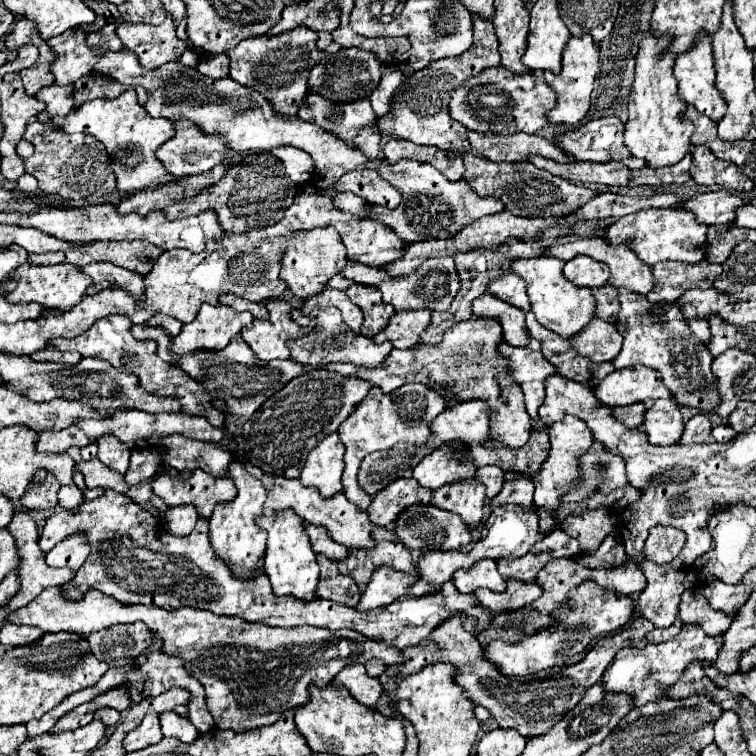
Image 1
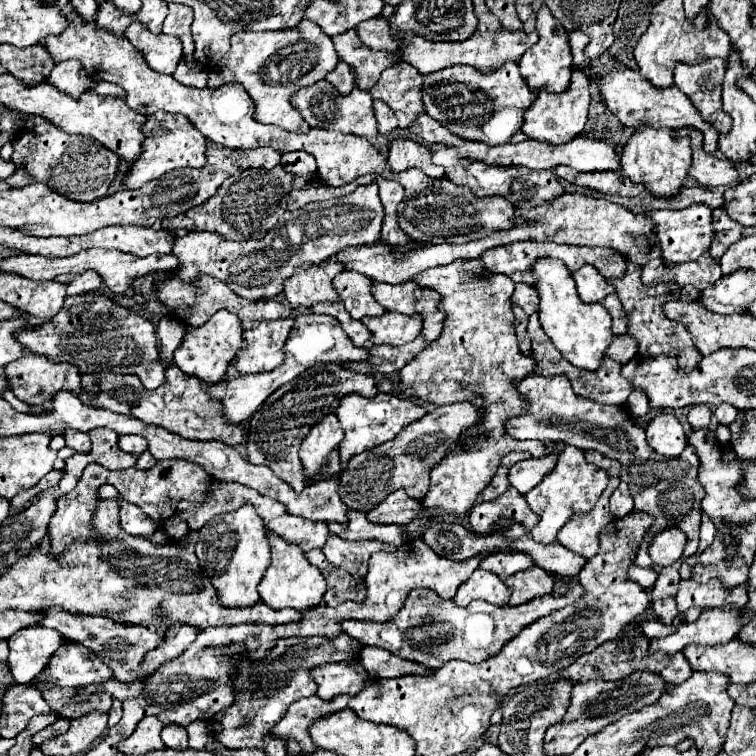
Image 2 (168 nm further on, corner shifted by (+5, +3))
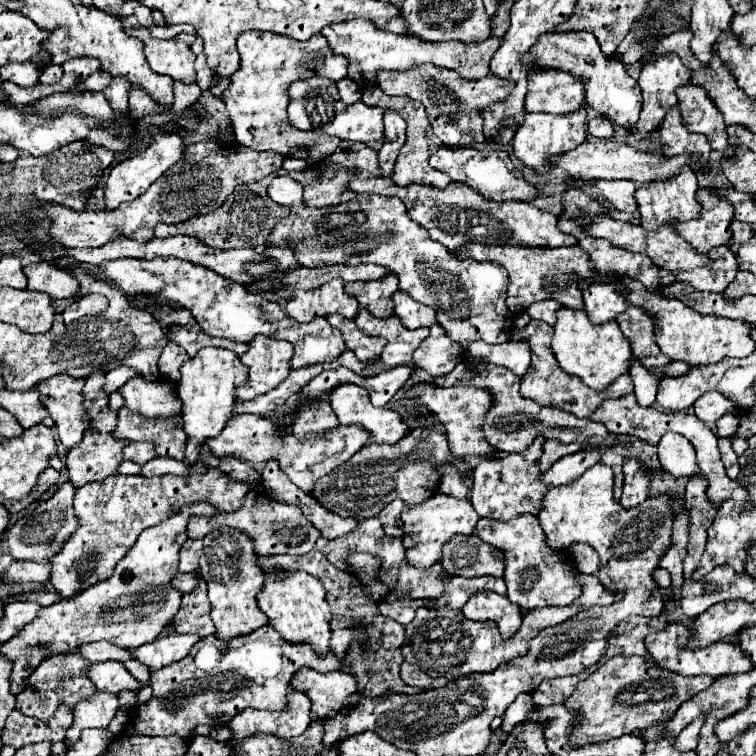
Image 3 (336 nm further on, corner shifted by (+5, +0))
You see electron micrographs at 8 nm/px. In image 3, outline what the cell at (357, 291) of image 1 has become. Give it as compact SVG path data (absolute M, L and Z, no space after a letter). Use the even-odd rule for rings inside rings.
M390 274L388 278L380 278L374 282L346 282L344 290L352 294L360 308L368 310L376 318L392 316L392 300L390 296L398 290L398 278Z

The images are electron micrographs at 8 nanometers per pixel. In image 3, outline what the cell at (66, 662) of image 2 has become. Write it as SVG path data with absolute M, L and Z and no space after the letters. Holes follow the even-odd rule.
M116 660L90 664L84 670L84 676L88 676L100 692L116 694L120 690L140 690L140 684L132 678L132 674L128 674L122 662L116 662Z

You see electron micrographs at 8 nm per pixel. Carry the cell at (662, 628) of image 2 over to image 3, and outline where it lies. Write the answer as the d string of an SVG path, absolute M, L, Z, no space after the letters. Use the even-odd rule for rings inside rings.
M670 622L670 624L666 624L664 630L650 632L646 636L648 652L652 654L656 664L666 668L666 670L672 670L676 674L682 674L682 676L702 676L702 674L706 674L706 676L716 678L720 674L750 672L754 668L754 664L750 662L748 654L738 644L720 640L720 642L714 642L712 646L706 646L704 650L688 650L684 646L684 642L688 642L688 628L684 624L678 624L678 622Z

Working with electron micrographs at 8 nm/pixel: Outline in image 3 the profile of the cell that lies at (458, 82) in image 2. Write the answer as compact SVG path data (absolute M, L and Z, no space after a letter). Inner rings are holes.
M420 66L420 70L406 70L406 72L384 72L378 78L378 86L390 96L410 96L424 104L426 114L430 118L434 134L442 140L444 146L470 146L474 142L492 142L484 134L484 118L482 108L504 100L514 88L516 82L504 80L498 76L488 76L484 80L464 80L460 74L448 68L438 66Z

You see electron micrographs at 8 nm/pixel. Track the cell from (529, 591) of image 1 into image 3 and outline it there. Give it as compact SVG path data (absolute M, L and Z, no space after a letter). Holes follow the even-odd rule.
M522 514L512 520L488 520L480 518L476 524L476 534L488 544L500 544L506 556L504 580L508 586L508 600L524 610L544 608L544 606L568 606L576 596L580 596L580 584L576 582L576 566L566 560L560 552L554 552L544 542L544 530L532 514Z

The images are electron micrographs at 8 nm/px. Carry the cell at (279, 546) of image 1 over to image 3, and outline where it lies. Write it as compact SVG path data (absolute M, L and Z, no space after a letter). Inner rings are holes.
M300 570L268 572L264 588L258 594L258 606L268 616L274 630L278 630L288 642L310 642L318 654L330 650L330 608L326 602L326 590L316 576Z

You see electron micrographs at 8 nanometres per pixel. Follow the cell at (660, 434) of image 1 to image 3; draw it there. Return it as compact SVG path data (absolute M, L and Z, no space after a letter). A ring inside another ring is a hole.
M666 432L658 442L658 458L666 472L678 476L690 476L698 472L694 446L676 432Z

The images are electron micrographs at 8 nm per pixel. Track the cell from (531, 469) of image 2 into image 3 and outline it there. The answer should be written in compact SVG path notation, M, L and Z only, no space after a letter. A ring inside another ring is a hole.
M586 448L568 456L562 456L560 460L556 460L556 464L552 464L546 472L540 474L540 482L544 482L546 486L560 486L560 484L568 484L576 478L580 478L580 474L584 474L590 466L594 466L598 462L600 454L598 450Z

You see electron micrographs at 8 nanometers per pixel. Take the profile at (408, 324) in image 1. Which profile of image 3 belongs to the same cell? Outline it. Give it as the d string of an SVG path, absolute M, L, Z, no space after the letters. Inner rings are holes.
M388 316L386 320L382 320L378 324L378 328L370 328L370 334L378 334L382 338L388 340L388 344L382 350L380 360L386 366L402 366L402 364L410 364L412 360L412 352L420 346L420 342L428 336L426 328L418 328L418 330L408 330L400 318L396 316Z

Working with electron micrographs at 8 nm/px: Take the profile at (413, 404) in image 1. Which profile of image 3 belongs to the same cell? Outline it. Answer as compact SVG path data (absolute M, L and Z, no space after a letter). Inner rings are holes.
M354 384L336 386L336 390L330 394L330 404L340 424L356 424L368 430L368 444L396 444L410 430L406 420L396 410L372 406L368 392Z

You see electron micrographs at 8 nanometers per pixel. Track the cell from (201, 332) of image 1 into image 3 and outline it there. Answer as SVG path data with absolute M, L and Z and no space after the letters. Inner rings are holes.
M202 348L194 358L186 360L180 368L180 382L178 382L178 396L184 402L182 406L182 420L184 420L184 432L188 434L188 446L186 446L186 464L194 464L198 460L198 450L204 444L206 438L220 434L220 430L226 426L226 420L232 414L234 408L234 390L240 386L248 376L248 366L242 364L240 356L236 352L226 348Z

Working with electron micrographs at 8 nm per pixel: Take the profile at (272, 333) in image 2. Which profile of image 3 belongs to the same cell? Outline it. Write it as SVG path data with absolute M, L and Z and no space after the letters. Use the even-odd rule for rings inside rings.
M264 334L252 338L248 352L242 356L242 362L250 368L248 380L236 388L236 396L246 402L276 388L290 372L288 360L292 354L294 348L286 340L268 338Z

